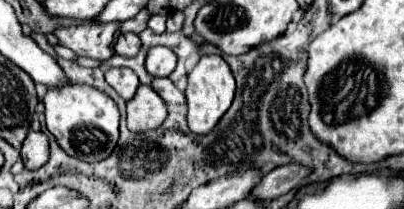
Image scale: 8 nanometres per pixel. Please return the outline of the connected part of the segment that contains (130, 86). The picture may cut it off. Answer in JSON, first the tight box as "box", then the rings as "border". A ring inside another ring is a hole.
{"box":[105,69,139,99],"border":[[[107,69],[105,71],[105,81],[123,97],[123,99],[133,99],[137,87],[139,87],[139,79],[131,69]]]}

